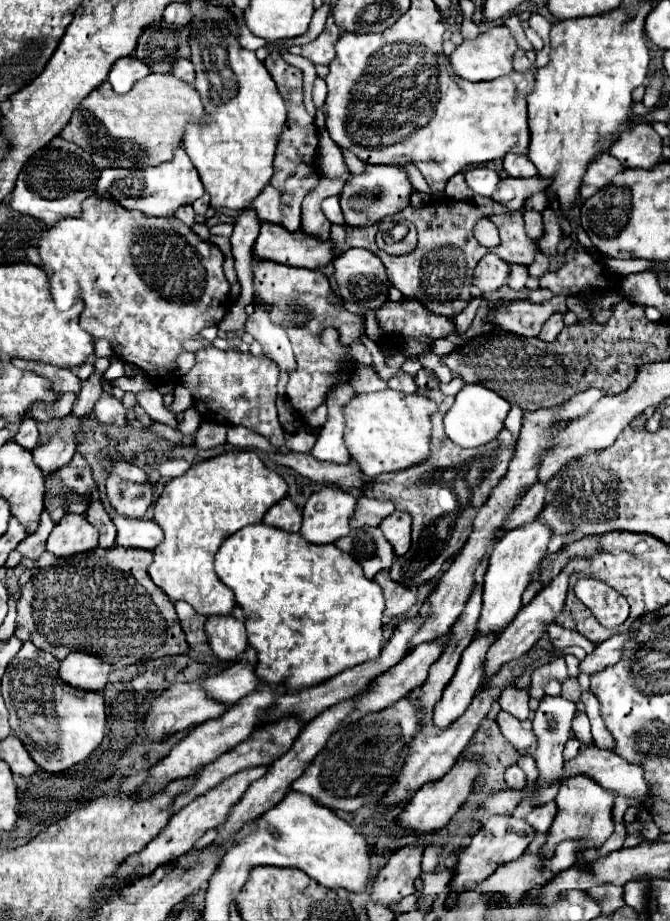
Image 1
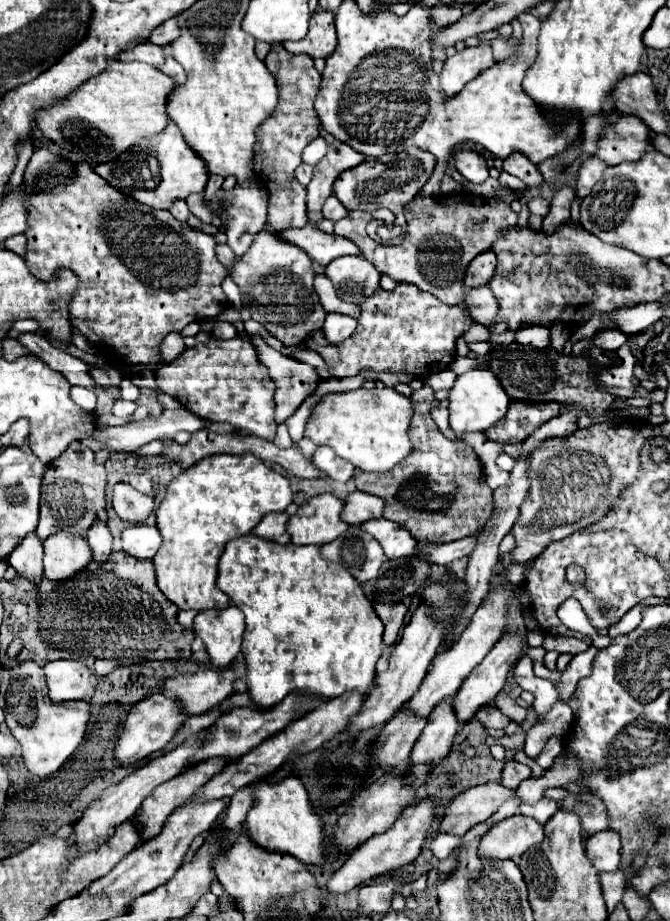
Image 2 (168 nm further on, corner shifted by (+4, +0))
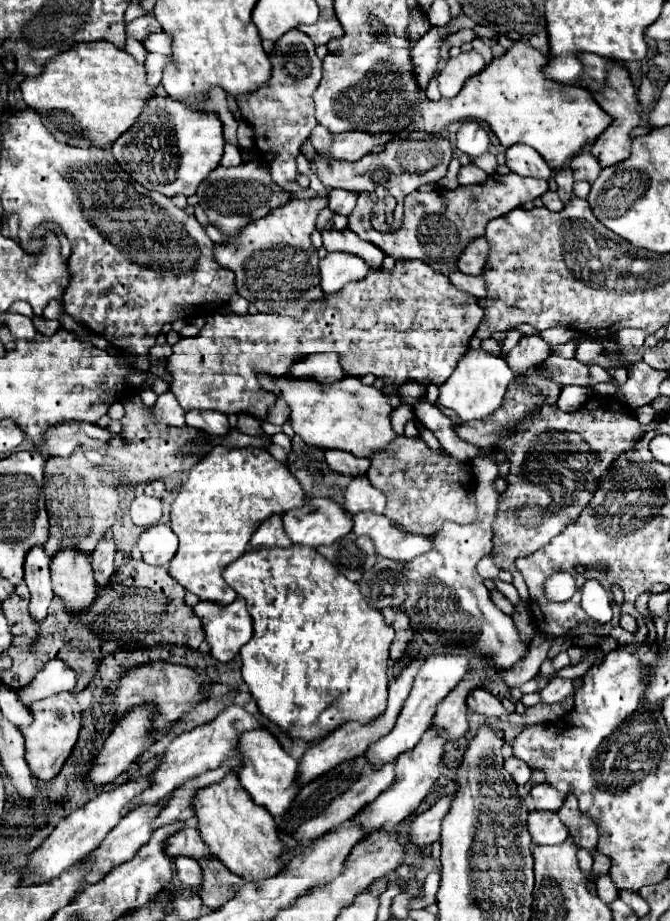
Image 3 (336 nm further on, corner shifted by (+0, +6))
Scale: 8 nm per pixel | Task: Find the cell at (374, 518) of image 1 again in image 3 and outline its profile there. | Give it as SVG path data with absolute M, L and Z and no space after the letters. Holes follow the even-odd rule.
M358 476L346 488L344 506L350 514L358 514L364 510L382 514L386 500L384 500L384 494L380 490L376 490L376 488L372 488L372 484L368 484L366 476Z

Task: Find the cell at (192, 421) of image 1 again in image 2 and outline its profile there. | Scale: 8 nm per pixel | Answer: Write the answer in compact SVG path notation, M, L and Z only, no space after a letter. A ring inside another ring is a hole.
M153 440L150 443L144 445L140 449L134 451L137 456L159 455L166 448L166 445L157 440Z

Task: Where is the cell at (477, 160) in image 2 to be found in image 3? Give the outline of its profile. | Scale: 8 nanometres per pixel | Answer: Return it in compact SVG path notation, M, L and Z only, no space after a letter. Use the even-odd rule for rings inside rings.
M464 122L460 126L456 138L458 138L458 142L456 142L458 150L468 154L472 160L488 152L490 140L488 140L486 130L478 122Z

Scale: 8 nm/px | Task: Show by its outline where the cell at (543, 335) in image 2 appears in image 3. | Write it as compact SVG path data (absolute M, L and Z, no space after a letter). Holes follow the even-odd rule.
M538 334L532 336L522 336L520 342L506 354L506 362L512 368L516 376L536 368L540 362L544 362L550 354L550 346L546 344L544 338Z

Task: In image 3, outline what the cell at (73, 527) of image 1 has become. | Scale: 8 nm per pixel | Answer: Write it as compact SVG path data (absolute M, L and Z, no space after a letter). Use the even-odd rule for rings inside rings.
M60 548L50 562L52 588L64 600L68 612L90 608L96 598L96 582L90 554L76 548Z

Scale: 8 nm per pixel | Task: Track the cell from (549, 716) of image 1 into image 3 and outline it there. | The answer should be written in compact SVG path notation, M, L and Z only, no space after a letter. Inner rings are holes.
M480 448L480 454L472 460L472 472L476 476L480 520L464 526L444 524L444 528L432 536L436 540L432 552L404 564L408 576L408 600L404 602L404 610L410 614L414 630L420 630L432 648L448 644L472 648L488 654L496 666L508 670L526 658L528 646L520 640L514 620L494 606L484 580L476 572L478 560L492 552L492 522L500 500L500 492L494 488L498 476L496 452L492 448Z

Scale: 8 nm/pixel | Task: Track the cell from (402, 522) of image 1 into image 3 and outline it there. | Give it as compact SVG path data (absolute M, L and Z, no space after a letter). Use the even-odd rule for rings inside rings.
M358 512L352 516L354 520L354 532L356 536L370 536L376 546L376 554L382 558L408 562L420 554L426 554L432 550L432 538L410 534L404 528L396 526L392 520L388 520L384 514L372 514L372 512Z

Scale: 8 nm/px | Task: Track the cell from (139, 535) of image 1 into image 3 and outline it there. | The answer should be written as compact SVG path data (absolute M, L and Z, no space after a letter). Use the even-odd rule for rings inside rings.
M156 524L146 528L138 536L138 550L142 552L142 560L146 564L164 566L172 560L178 550L178 538L166 524Z

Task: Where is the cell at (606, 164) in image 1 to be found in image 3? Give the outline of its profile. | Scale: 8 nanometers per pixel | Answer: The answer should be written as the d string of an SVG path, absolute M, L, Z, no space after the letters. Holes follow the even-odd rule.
M582 152L582 154L574 156L570 168L574 172L574 180L586 180L590 184L598 178L598 174L602 170L600 162L590 152Z

